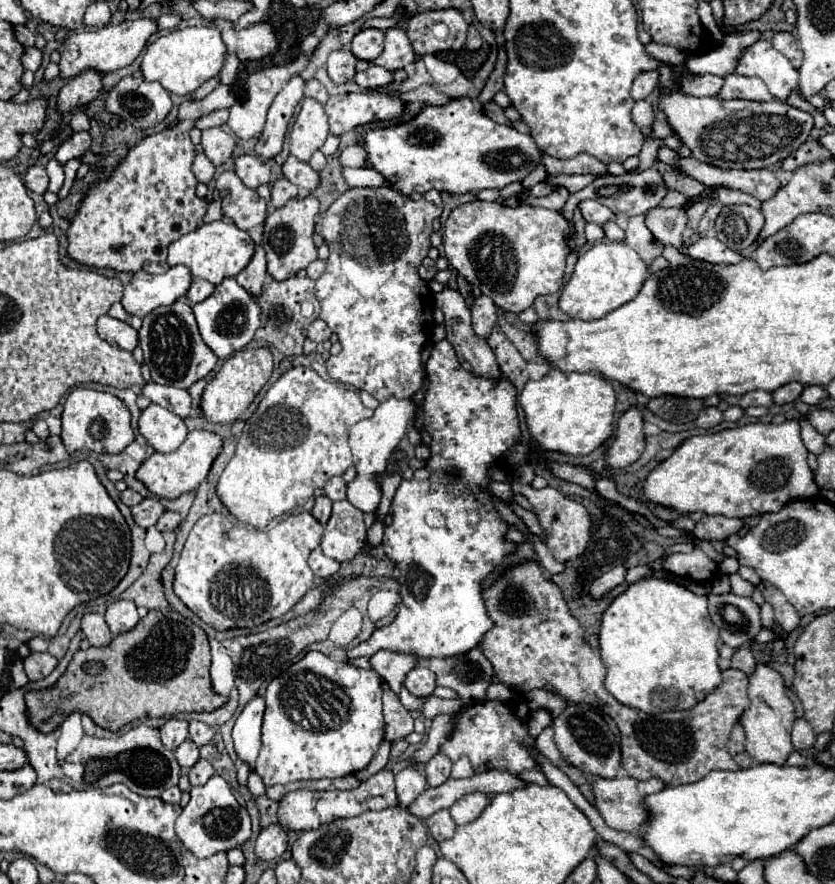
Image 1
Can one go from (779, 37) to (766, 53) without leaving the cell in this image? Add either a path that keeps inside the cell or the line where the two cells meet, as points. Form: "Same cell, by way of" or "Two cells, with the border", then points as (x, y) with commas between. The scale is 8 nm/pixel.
Two cells, with the border (770, 42), (797, 69)

